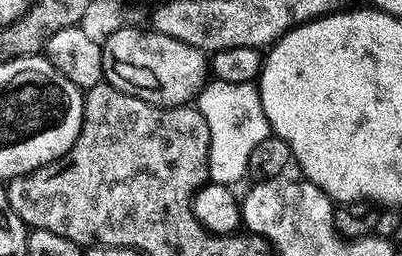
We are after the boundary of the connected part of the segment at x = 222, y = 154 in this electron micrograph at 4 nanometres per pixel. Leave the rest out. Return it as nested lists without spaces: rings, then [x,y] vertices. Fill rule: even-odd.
[[[218,80],[204,86],[197,99],[197,108],[205,116],[209,124],[211,136],[210,181],[220,182],[227,186],[230,182],[239,182],[248,177],[247,165],[249,156],[253,156],[253,148],[261,144],[261,140],[272,137],[270,120],[265,114],[263,101],[259,95],[259,87],[255,82],[229,84]]]

